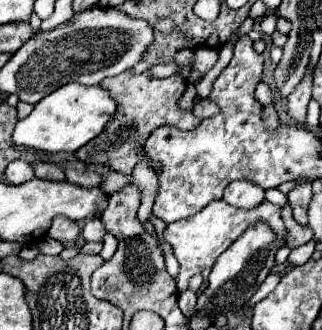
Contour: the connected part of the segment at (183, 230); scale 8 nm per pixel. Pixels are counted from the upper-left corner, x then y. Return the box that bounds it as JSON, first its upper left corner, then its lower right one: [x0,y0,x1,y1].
[163,199,287,291]

